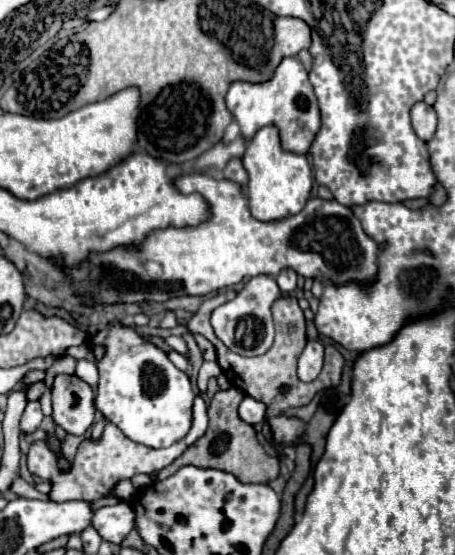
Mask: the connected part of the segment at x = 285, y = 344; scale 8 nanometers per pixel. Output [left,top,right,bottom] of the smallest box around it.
[187,291,345,443]

